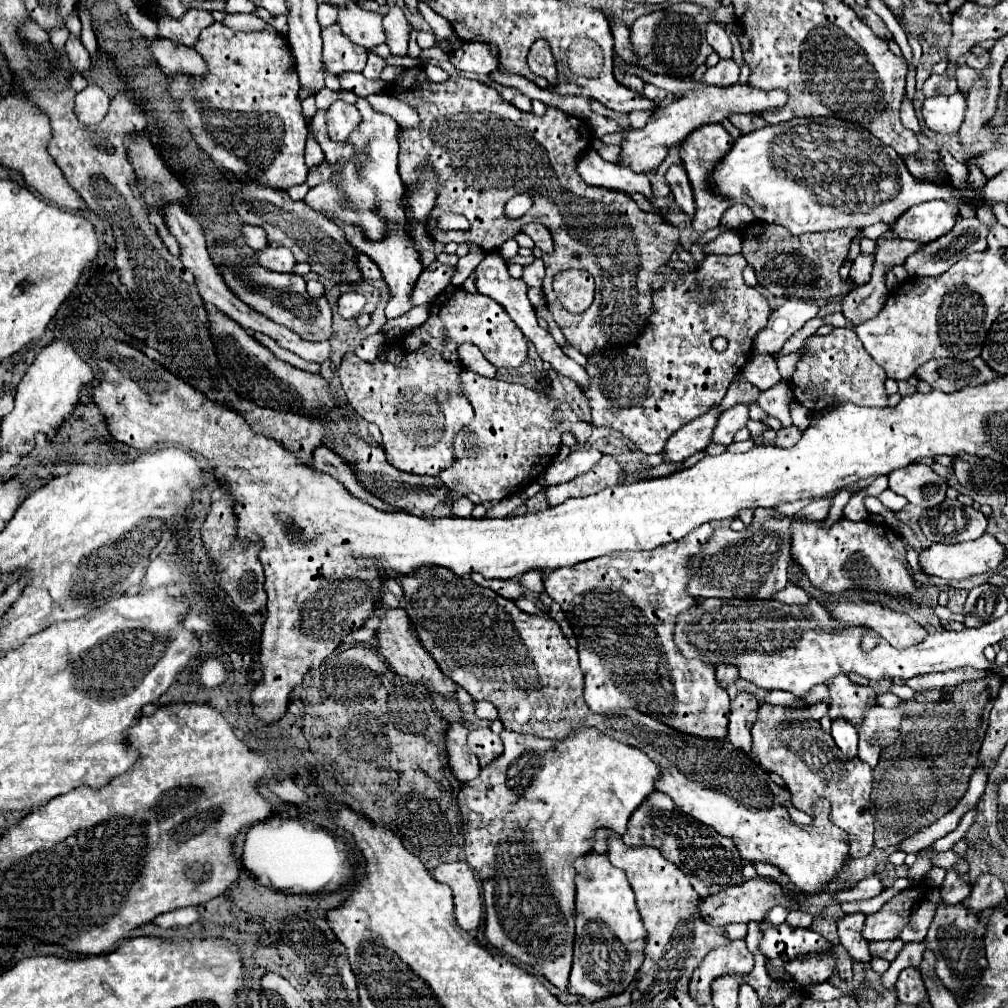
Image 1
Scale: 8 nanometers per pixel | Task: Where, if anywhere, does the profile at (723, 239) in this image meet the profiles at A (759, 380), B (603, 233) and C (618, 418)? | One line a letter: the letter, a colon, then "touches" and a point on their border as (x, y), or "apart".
A: apart
B: apart
C: touches (722, 254)

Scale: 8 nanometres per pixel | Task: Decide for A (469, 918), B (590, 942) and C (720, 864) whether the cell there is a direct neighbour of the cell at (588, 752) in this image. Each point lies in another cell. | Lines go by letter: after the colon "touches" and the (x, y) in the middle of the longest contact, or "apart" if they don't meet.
A: touches (479, 884)
B: touches (575, 916)
C: touches (634, 811)

